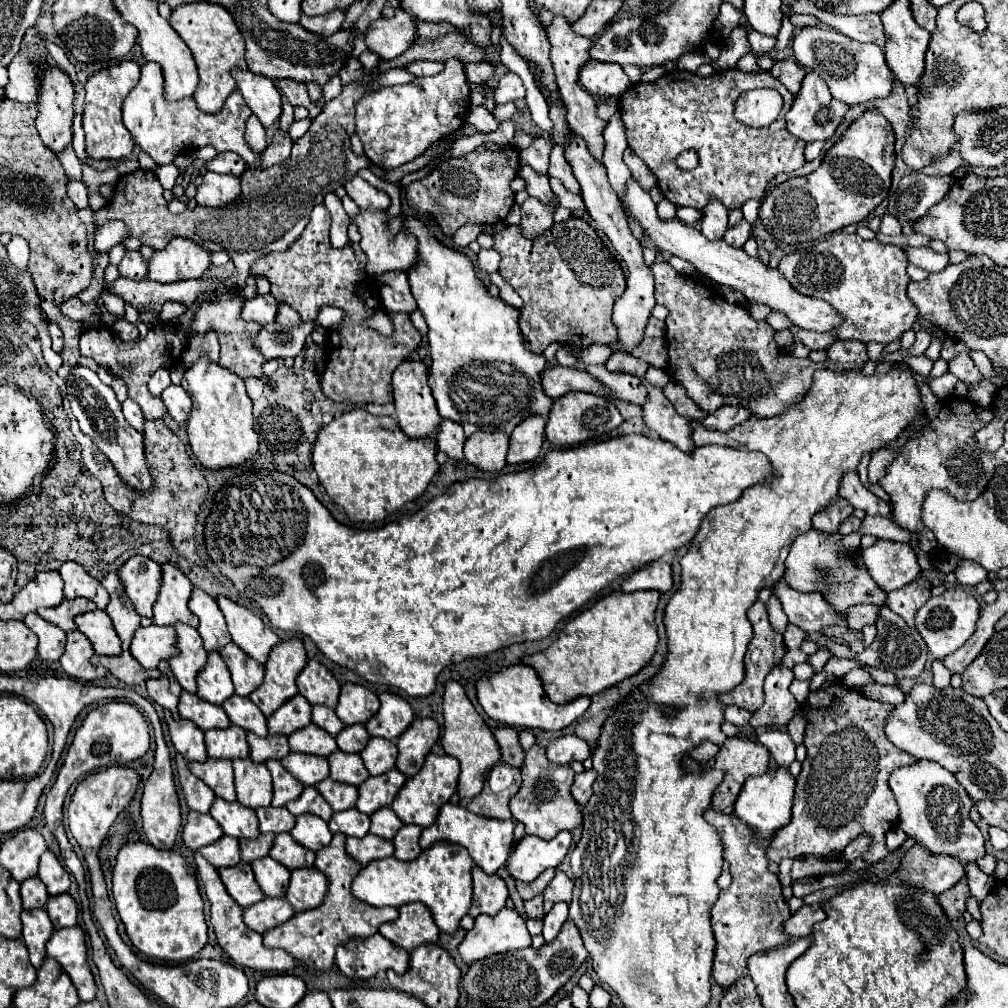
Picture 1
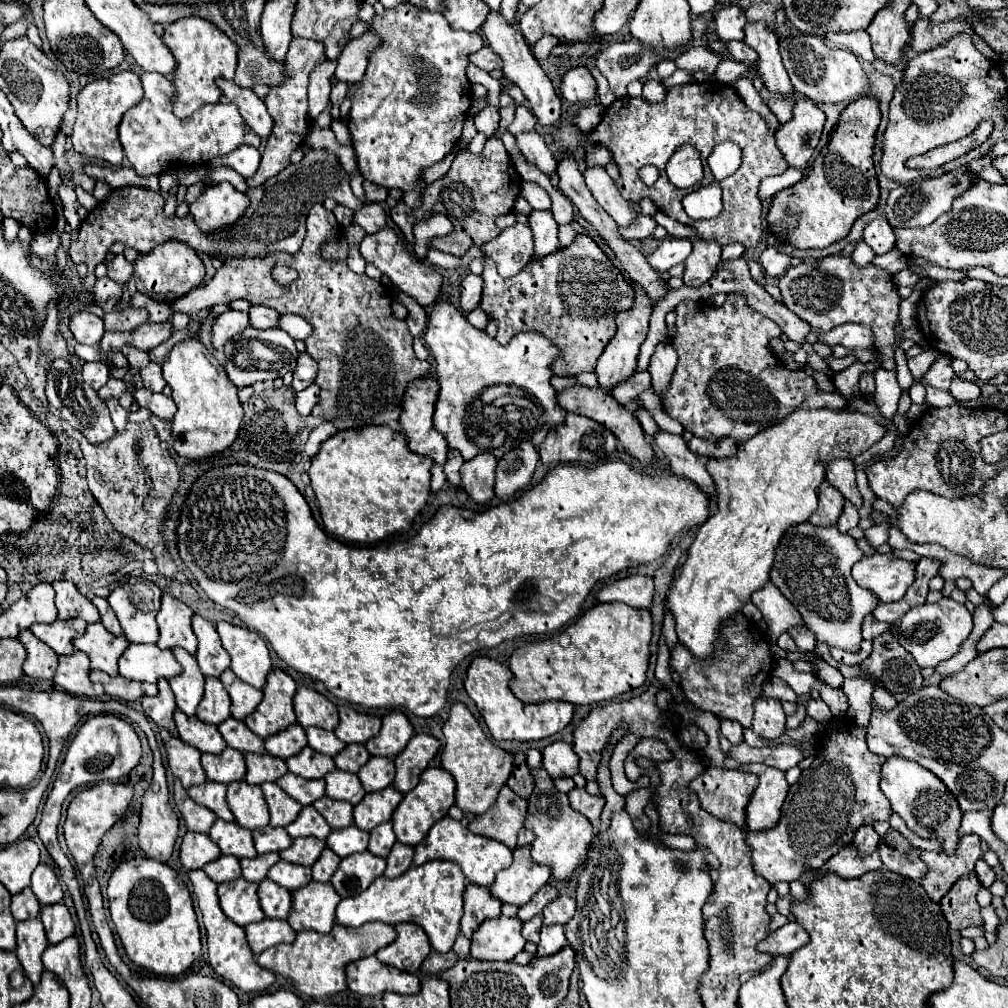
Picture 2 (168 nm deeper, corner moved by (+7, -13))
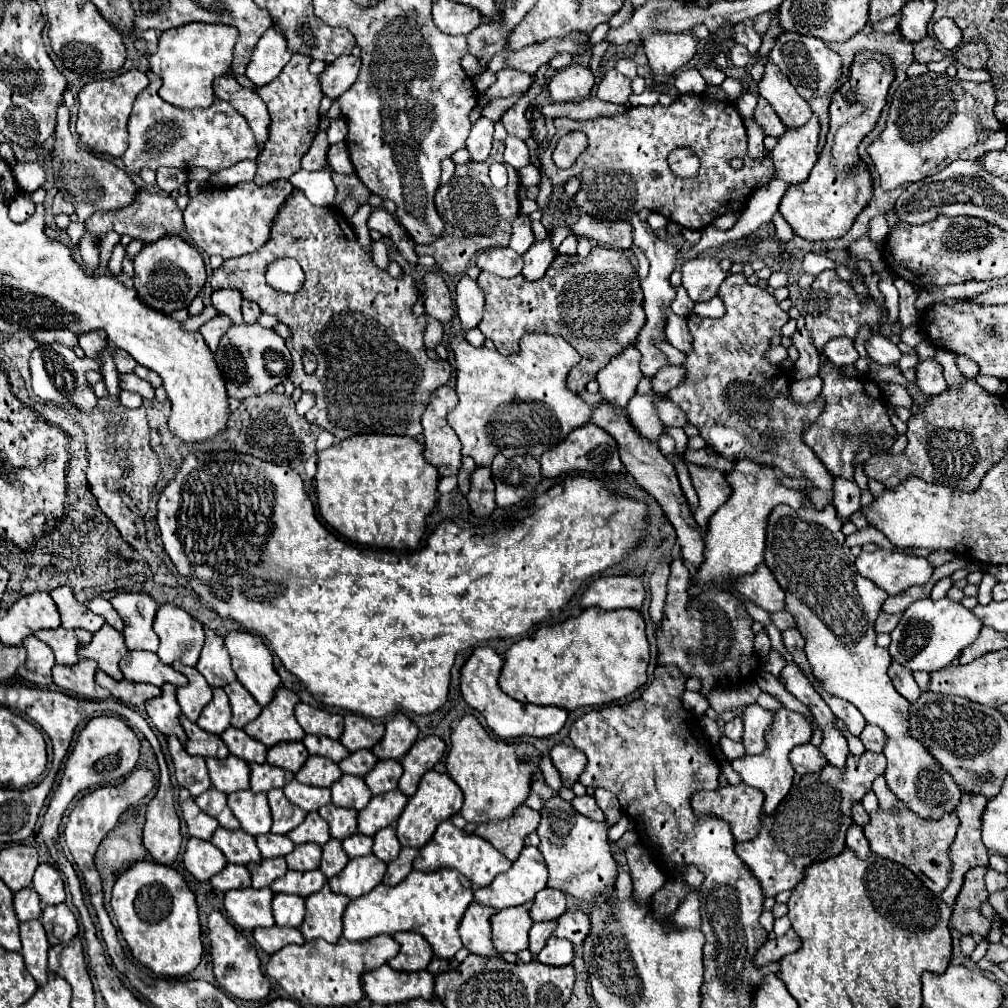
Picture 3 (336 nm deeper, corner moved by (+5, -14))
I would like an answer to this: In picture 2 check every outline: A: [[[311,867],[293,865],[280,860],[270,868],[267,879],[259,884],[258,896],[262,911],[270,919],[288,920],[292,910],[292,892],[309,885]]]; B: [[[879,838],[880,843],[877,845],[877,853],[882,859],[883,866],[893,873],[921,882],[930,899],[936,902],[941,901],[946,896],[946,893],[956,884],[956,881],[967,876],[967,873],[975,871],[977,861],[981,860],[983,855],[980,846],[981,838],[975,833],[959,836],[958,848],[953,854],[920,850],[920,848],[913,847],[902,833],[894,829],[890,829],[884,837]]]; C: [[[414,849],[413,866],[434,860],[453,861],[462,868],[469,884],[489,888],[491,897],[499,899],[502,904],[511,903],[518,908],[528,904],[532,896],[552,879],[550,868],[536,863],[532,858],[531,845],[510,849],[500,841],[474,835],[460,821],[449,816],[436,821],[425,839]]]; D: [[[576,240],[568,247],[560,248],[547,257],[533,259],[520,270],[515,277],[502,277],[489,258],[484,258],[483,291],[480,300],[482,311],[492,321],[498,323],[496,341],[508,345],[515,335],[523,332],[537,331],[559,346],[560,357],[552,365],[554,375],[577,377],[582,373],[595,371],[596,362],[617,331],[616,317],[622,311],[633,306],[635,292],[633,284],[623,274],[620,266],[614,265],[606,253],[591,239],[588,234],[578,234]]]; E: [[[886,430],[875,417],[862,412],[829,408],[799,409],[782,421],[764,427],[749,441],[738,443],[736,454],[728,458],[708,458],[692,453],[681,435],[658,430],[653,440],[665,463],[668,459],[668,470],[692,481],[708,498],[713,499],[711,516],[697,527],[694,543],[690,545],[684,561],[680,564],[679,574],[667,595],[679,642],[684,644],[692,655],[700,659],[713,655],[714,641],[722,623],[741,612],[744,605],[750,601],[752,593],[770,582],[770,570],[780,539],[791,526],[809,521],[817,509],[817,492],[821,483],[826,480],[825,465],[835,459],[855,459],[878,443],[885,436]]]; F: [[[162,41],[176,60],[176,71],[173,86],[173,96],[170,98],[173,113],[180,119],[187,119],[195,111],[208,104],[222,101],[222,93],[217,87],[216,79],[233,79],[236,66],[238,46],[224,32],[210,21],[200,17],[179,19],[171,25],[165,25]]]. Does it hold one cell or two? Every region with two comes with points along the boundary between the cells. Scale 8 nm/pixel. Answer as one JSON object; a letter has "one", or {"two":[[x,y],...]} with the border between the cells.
{"A":{"two":[[267,879],[271,879],[291,892]]},"B":{"two":[[921,850],[920,857],[926,865],[926,871],[923,879],[920,881]]},"C":{"two":[[513,849],[512,861],[495,875],[491,885],[488,887]]},"D":"one","E":{"two":[[709,458],[706,469],[712,478],[716,491],[713,499]]},"F":"one"}

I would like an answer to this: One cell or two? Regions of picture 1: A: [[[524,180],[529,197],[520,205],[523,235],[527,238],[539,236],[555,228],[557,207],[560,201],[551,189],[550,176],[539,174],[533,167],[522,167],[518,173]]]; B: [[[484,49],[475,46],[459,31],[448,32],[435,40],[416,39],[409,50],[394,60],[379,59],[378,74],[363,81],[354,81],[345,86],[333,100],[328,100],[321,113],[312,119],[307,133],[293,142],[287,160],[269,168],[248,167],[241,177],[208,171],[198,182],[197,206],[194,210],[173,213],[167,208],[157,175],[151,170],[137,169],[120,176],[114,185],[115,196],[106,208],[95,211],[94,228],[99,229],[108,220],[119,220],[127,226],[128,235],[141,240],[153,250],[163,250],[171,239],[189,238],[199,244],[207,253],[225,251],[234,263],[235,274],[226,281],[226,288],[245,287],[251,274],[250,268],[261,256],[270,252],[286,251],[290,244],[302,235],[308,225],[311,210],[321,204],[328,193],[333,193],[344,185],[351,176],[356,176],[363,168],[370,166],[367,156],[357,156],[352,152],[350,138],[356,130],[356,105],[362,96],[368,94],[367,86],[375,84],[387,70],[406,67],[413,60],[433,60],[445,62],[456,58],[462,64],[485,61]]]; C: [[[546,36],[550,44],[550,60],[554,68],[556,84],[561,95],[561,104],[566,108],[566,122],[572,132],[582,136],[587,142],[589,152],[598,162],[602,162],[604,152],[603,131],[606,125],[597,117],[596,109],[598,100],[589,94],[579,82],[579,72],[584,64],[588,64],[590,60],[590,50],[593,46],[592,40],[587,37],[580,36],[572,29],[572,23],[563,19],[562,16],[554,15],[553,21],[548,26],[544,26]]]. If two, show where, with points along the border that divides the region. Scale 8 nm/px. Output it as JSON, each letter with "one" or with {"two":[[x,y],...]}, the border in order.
{"A":{"two":[[553,194],[549,202],[543,202],[533,195],[529,196]]},"B":{"two":[[240,177],[239,194],[224,207],[197,205]]},"C":"one"}

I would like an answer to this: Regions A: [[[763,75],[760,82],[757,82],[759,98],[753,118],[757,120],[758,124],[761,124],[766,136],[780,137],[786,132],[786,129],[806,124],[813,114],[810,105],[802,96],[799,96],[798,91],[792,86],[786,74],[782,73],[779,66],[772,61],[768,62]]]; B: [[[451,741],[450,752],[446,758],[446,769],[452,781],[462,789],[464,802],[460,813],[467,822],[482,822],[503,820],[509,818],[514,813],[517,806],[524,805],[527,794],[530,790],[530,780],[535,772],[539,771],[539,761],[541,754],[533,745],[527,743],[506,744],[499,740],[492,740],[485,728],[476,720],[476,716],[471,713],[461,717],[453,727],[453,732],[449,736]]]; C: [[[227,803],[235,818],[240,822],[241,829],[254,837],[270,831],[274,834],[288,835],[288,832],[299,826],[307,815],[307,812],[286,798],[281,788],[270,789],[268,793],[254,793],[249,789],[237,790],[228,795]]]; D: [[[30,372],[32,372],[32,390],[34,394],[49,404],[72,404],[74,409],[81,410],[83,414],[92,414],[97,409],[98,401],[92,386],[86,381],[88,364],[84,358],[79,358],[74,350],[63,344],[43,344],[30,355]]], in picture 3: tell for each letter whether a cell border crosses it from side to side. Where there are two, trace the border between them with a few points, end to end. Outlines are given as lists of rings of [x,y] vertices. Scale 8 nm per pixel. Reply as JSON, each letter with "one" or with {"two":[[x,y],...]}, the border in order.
{"A":{"two":[[759,96],[761,95],[771,105],[771,108],[787,128]]},"B":"one","C":{"two":[[267,793],[266,800],[272,818],[271,830]]},"D":"one"}

